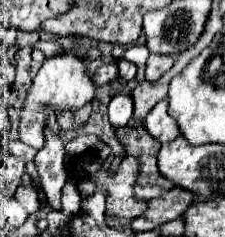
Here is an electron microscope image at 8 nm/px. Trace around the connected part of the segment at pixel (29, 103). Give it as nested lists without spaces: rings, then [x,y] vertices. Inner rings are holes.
[[[66,48],[64,54],[54,56],[54,58],[46,58],[46,62],[42,64],[42,68],[38,70],[38,74],[34,76],[34,86],[28,92],[28,98],[24,102],[24,110],[22,110],[22,120],[20,120],[20,138],[40,150],[46,142],[44,130],[48,126],[48,116],[46,116],[46,108],[56,110],[78,110],[86,104],[90,104],[94,100],[94,86],[90,82],[90,76],[86,74],[86,68],[82,64],[82,60],[70,50]]]

